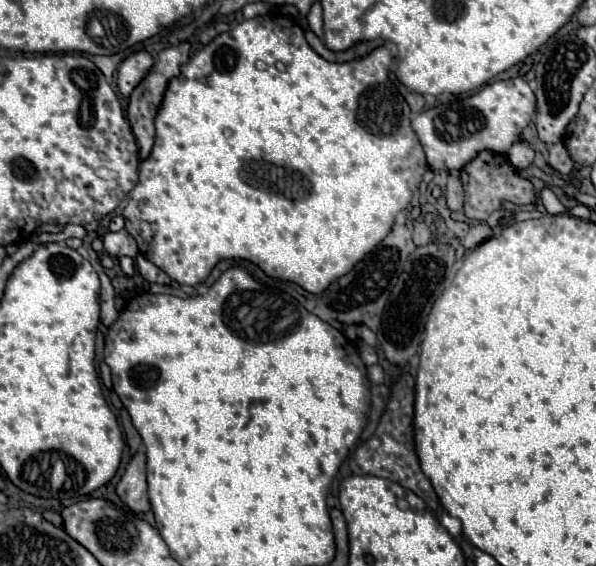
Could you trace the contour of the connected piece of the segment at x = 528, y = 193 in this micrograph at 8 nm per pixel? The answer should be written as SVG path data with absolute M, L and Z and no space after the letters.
M482 150L472 162L462 168L462 184L464 184L464 212L472 220L486 220L494 210L502 208L504 202L512 202L516 206L534 204L534 186L530 180L522 178L518 170L510 164L502 154L494 154Z

